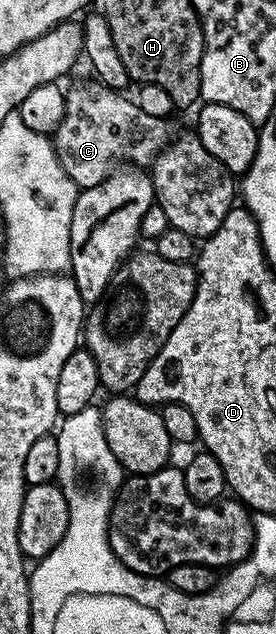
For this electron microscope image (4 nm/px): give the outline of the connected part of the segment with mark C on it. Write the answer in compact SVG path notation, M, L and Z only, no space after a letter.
M91 82L91 84L78 84L74 89L67 91L66 109L64 110L63 121L52 133L54 149L60 158L60 166L64 166L68 178L76 182L79 189L91 188L119 166L150 166L154 160L166 148L172 139L172 131L158 116L145 112L138 104L133 104L121 91L105 88L102 84Z

